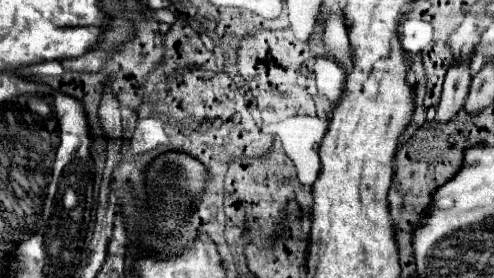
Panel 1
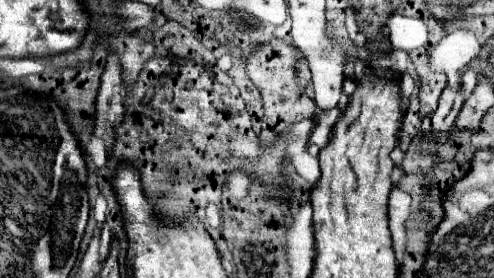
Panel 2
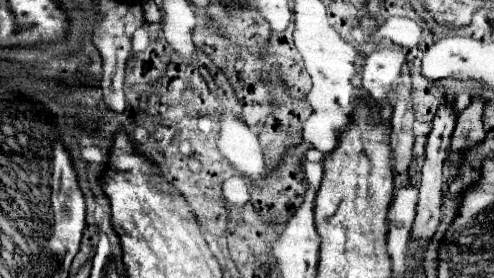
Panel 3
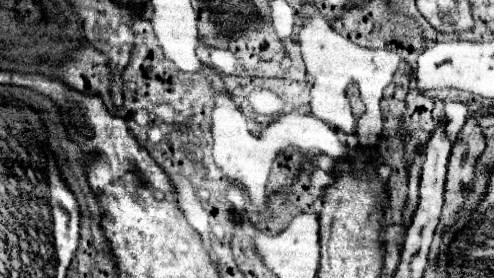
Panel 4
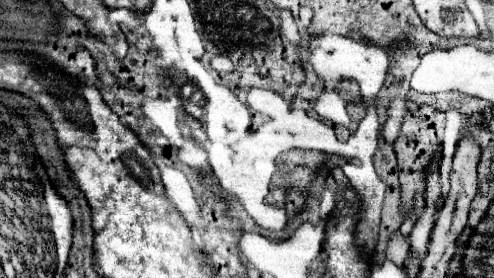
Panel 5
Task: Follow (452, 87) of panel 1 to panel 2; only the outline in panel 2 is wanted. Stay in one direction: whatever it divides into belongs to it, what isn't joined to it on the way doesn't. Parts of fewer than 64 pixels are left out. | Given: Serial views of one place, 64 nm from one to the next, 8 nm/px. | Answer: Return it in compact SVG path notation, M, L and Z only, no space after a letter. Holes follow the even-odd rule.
M462 86L446 88L440 96L438 110L432 116L432 134L448 134L450 128L454 126L456 118L458 118L462 104L464 104Z

